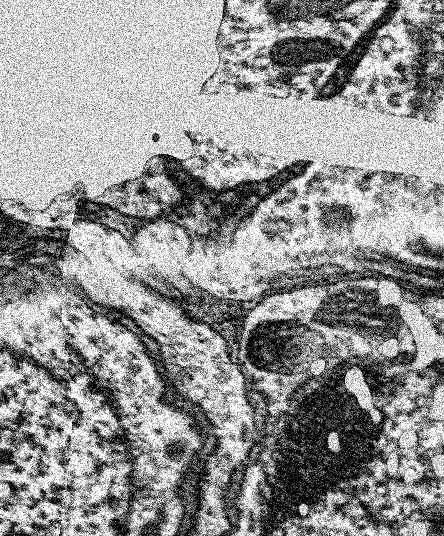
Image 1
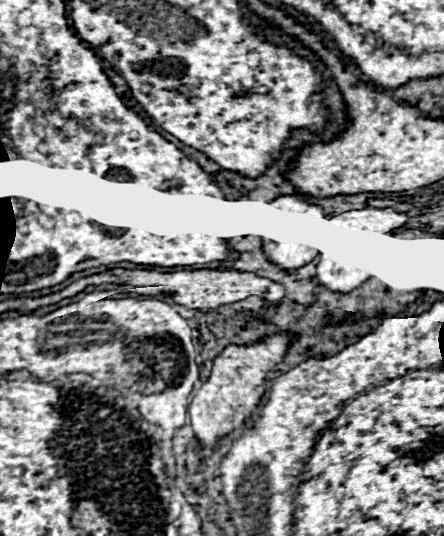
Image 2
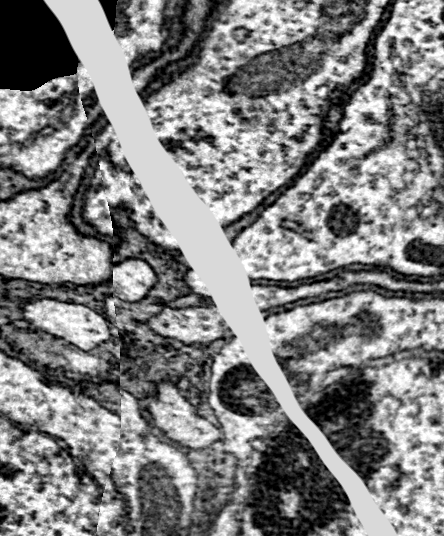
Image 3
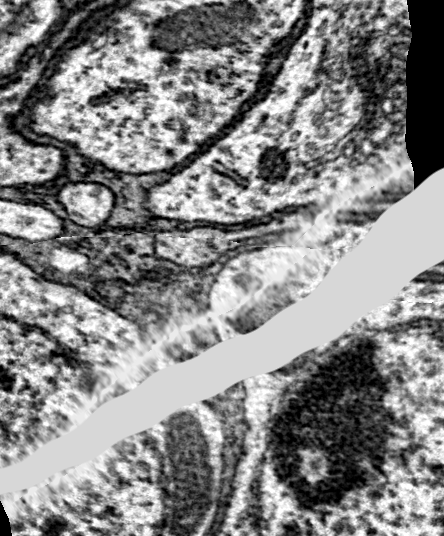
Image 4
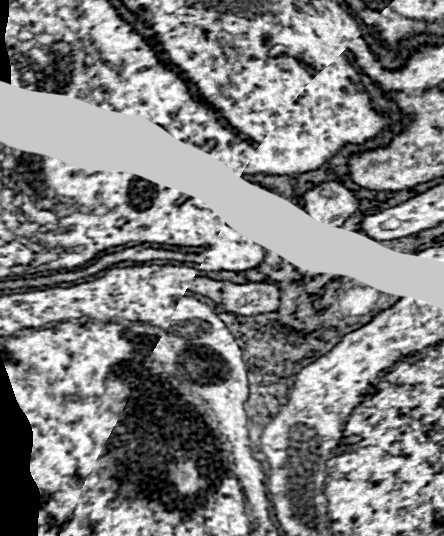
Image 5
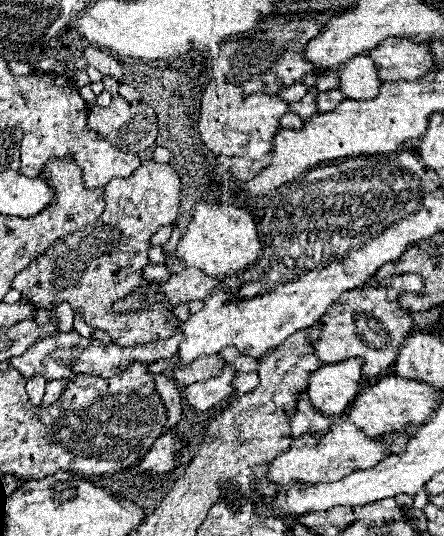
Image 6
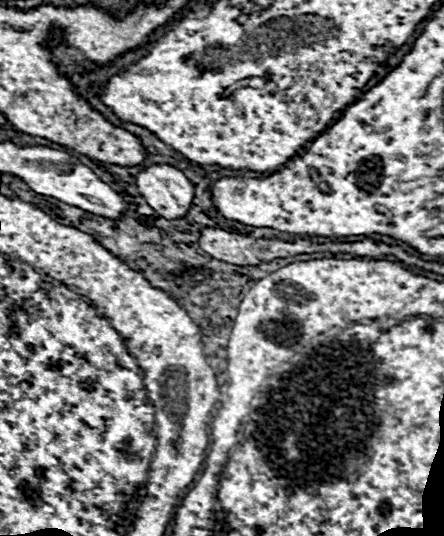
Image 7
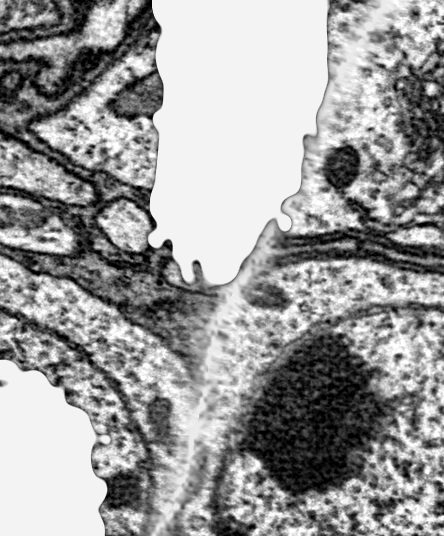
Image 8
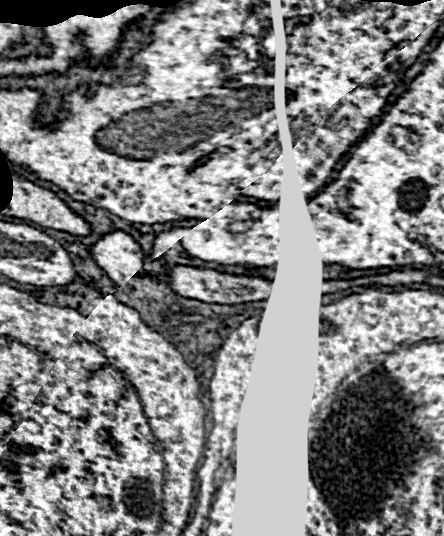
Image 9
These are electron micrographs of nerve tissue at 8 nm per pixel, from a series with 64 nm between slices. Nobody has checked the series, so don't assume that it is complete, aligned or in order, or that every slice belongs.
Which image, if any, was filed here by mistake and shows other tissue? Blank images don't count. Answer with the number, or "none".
6

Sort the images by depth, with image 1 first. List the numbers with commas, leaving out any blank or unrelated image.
1, 2, 3, 4, 5, 7, 8, 9

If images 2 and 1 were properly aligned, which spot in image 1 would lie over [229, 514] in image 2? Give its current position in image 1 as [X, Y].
[202, 469]

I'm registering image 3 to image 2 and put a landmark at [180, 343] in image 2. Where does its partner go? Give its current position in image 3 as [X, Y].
[227, 377]

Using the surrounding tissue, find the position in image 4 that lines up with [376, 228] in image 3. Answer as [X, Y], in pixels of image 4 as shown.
[306, 173]

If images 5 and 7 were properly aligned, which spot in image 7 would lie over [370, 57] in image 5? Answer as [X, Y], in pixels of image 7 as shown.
[140, 38]

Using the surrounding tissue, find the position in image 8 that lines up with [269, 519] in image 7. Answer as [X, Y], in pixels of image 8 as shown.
[274, 527]

